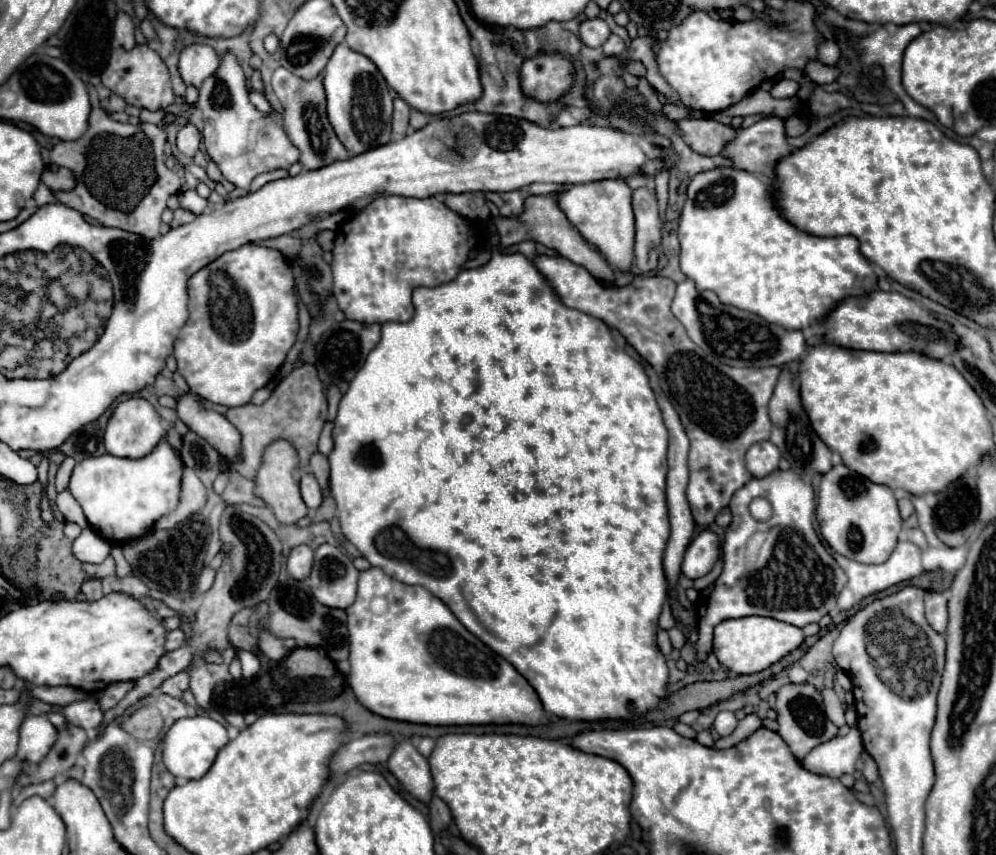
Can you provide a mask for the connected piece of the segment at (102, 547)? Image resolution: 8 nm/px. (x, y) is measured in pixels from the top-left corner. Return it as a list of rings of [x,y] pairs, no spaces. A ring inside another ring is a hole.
[[[85,527],[83,533],[73,541],[73,555],[83,563],[101,563],[109,555],[109,543],[91,527]]]

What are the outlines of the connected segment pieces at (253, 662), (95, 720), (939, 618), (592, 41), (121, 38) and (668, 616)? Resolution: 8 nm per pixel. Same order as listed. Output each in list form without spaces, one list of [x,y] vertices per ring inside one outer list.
[[[237,651],[237,659],[243,667],[243,677],[253,677],[259,671],[259,659],[249,651]]]
[[[85,697],[77,703],[69,703],[65,709],[63,709],[63,717],[73,723],[73,725],[79,725],[83,729],[97,729],[103,721],[103,711],[101,711],[101,705],[97,699],[93,697]]]
[[[929,591],[925,595],[925,617],[937,633],[945,633],[947,629],[947,595],[945,593]]]
[[[587,19],[579,27],[579,37],[587,47],[601,47],[611,37],[611,31],[603,19]]]
[[[123,11],[117,13],[117,19],[115,19],[115,25],[113,25],[113,37],[125,47],[125,49],[133,49],[135,47],[135,37],[133,37],[133,31],[135,31],[135,25],[131,21],[131,17]]]
[[[667,601],[667,603],[663,605],[661,617],[659,617],[659,627],[661,627],[661,629],[671,629],[671,627],[675,627],[675,625],[677,625],[677,621],[675,621],[675,615],[673,615],[673,611],[671,611],[671,603]]]

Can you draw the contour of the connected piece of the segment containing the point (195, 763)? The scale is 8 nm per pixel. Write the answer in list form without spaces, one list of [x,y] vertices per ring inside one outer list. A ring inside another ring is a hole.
[[[203,715],[185,717],[185,719],[179,719],[163,737],[163,763],[169,769],[169,773],[173,773],[175,777],[201,779],[213,765],[217,753],[227,743],[229,743],[227,729],[219,721]]]

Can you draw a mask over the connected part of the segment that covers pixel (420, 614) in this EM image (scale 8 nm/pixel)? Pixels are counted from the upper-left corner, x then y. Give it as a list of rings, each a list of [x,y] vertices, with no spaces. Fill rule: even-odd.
[[[379,567],[361,571],[355,603],[347,609],[347,629],[351,641],[349,685],[355,697],[373,713],[433,725],[545,725],[549,723],[543,705],[517,669],[473,637],[451,613],[451,609],[425,587],[411,587],[383,573]]]

